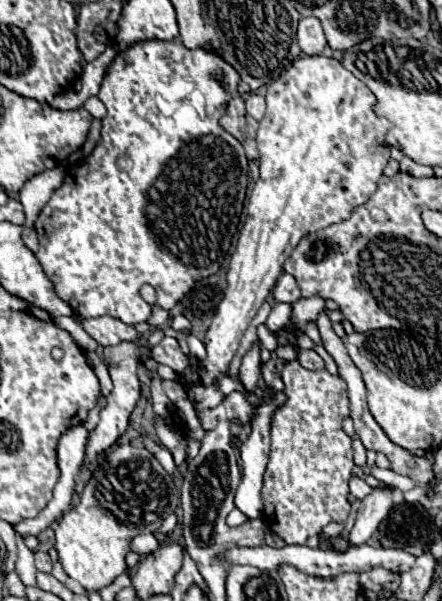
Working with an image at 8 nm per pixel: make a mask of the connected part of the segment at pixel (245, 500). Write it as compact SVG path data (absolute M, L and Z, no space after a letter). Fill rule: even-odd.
M279 390L275 396L271 396L267 402L261 402L251 418L251 434L249 438L241 444L239 454L241 454L241 486L237 488L235 494L235 506L247 516L247 520L257 520L263 516L263 496L261 496L261 486L263 486L263 472L267 464L267 454L269 454L269 430L271 430L271 420L273 414L287 402L285 390Z

